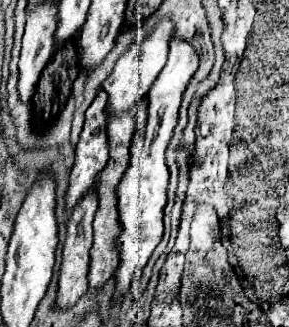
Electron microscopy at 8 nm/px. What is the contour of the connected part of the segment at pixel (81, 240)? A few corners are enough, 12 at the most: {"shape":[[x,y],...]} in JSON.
{"shape":[[95,185],[69,217],[57,305],[87,293]]}

